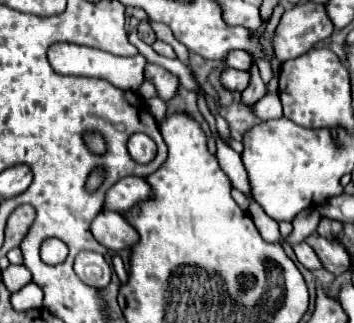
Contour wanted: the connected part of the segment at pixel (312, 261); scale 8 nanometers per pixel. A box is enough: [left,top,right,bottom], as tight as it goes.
[293,242,323,270]

